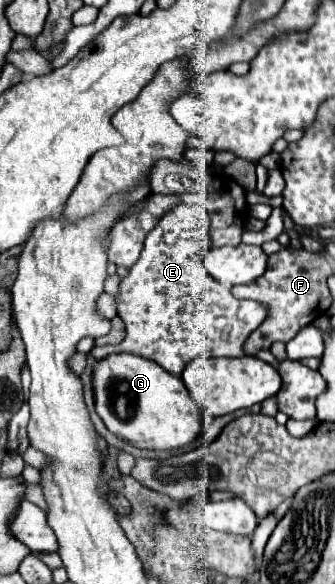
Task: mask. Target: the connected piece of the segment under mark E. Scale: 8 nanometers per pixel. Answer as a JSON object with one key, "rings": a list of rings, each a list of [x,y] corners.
{"rings":[[[179,204],[175,206],[175,210],[167,212],[145,238],[145,248],[139,256],[139,262],[121,280],[119,292],[115,296],[117,314],[123,318],[127,326],[127,340],[123,340],[117,346],[93,348],[91,350],[93,358],[103,360],[109,354],[127,352],[127,354],[153,360],[159,366],[163,366],[167,372],[179,376],[193,358],[201,354],[211,354],[213,350],[217,350],[217,356],[227,356],[227,358],[245,356],[243,344],[249,338],[249,334],[263,322],[267,310],[259,302],[237,300],[229,288],[221,286],[217,280],[211,278],[211,274],[205,270],[203,260],[201,260],[201,252],[209,250],[209,246],[211,246],[209,216],[203,208]]]}

